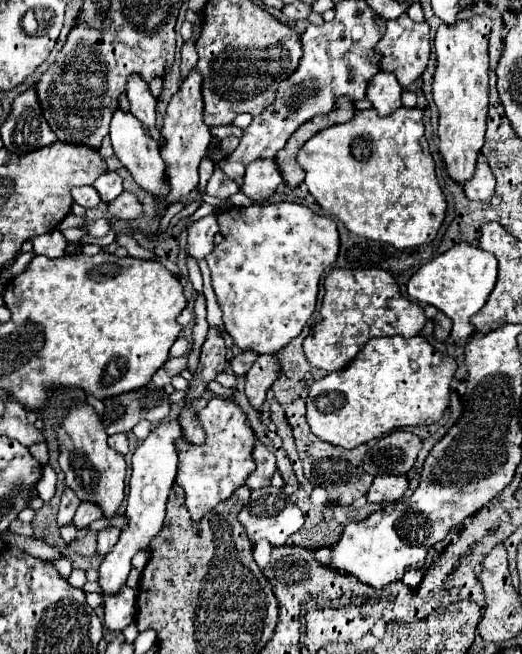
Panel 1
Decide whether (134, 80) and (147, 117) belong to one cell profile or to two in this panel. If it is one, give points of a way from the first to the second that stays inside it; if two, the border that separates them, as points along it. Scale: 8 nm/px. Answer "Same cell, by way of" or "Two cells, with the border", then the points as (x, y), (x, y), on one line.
Same cell, by way of (149, 115)

